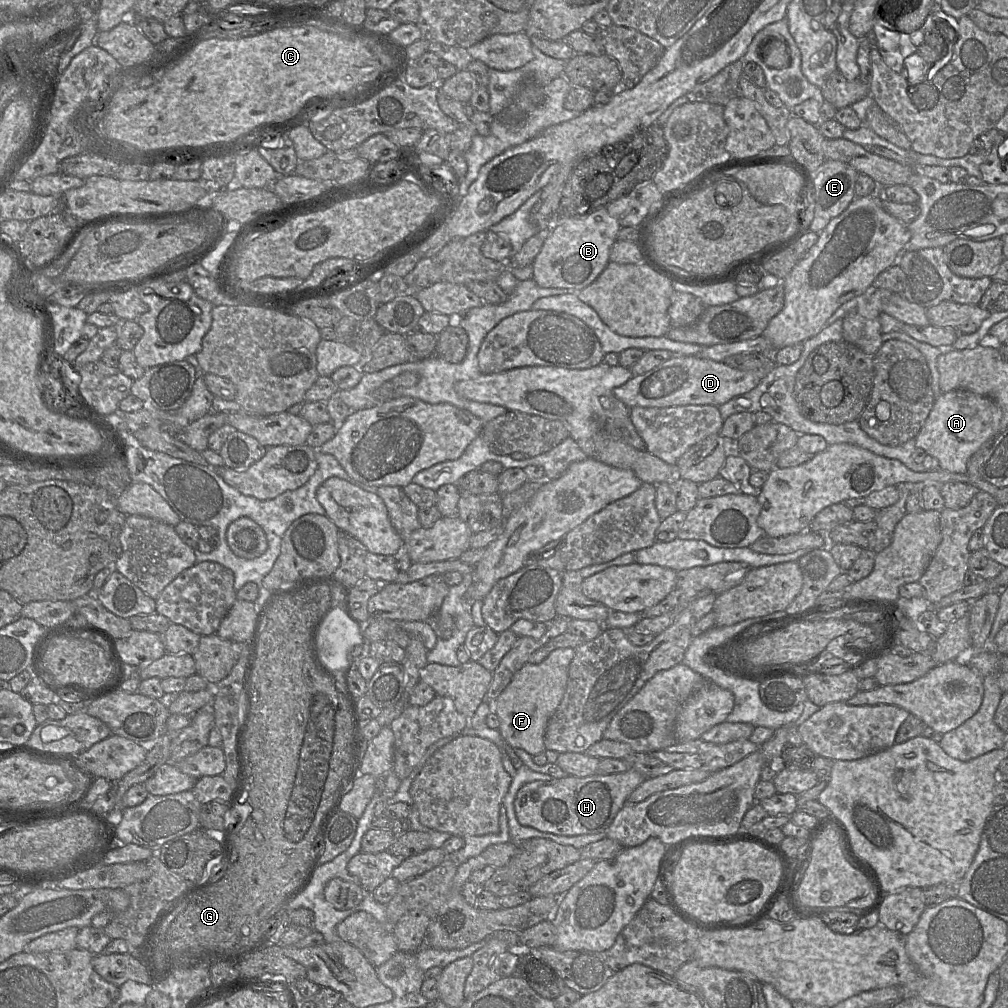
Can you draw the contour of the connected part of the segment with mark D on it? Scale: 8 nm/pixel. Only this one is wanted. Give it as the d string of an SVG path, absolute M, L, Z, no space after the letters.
M674 355L654 369L638 376L633 376L625 384L615 387L613 395L627 407L671 407L684 405L720 405L751 391L762 378L750 371L732 368L725 363L700 358L695 355Z

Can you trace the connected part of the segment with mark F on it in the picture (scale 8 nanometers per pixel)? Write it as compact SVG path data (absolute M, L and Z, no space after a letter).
M573 648L556 649L539 664L526 663L496 699L494 713L500 721L498 730L513 749L523 749L532 756L546 751L547 724L565 694L569 665L574 655Z

